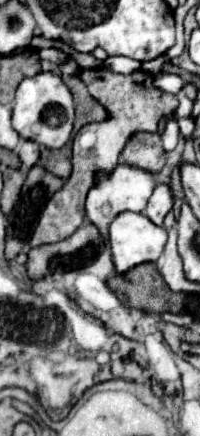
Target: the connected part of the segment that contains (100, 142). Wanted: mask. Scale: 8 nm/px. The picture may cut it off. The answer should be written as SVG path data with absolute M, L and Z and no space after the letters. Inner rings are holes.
M100 67L100 69L80 71L80 79L86 83L88 93L106 107L110 119L106 119L102 123L84 125L76 133L74 155L72 155L72 163L74 163L72 175L66 179L64 187L60 191L56 191L56 195L52 195L52 199L46 203L42 217L34 229L32 241L30 241L32 247L46 245L46 243L58 243L58 241L70 237L86 217L84 199L86 199L88 191L96 185L98 171L108 175L108 171L112 171L112 167L116 167L120 151L124 149L124 143L134 133L140 133L140 131L154 133L158 129L160 117L174 113L178 107L178 97L154 87L154 75L150 75L146 71L134 71L128 75L120 75L120 73L112 73L106 67Z

